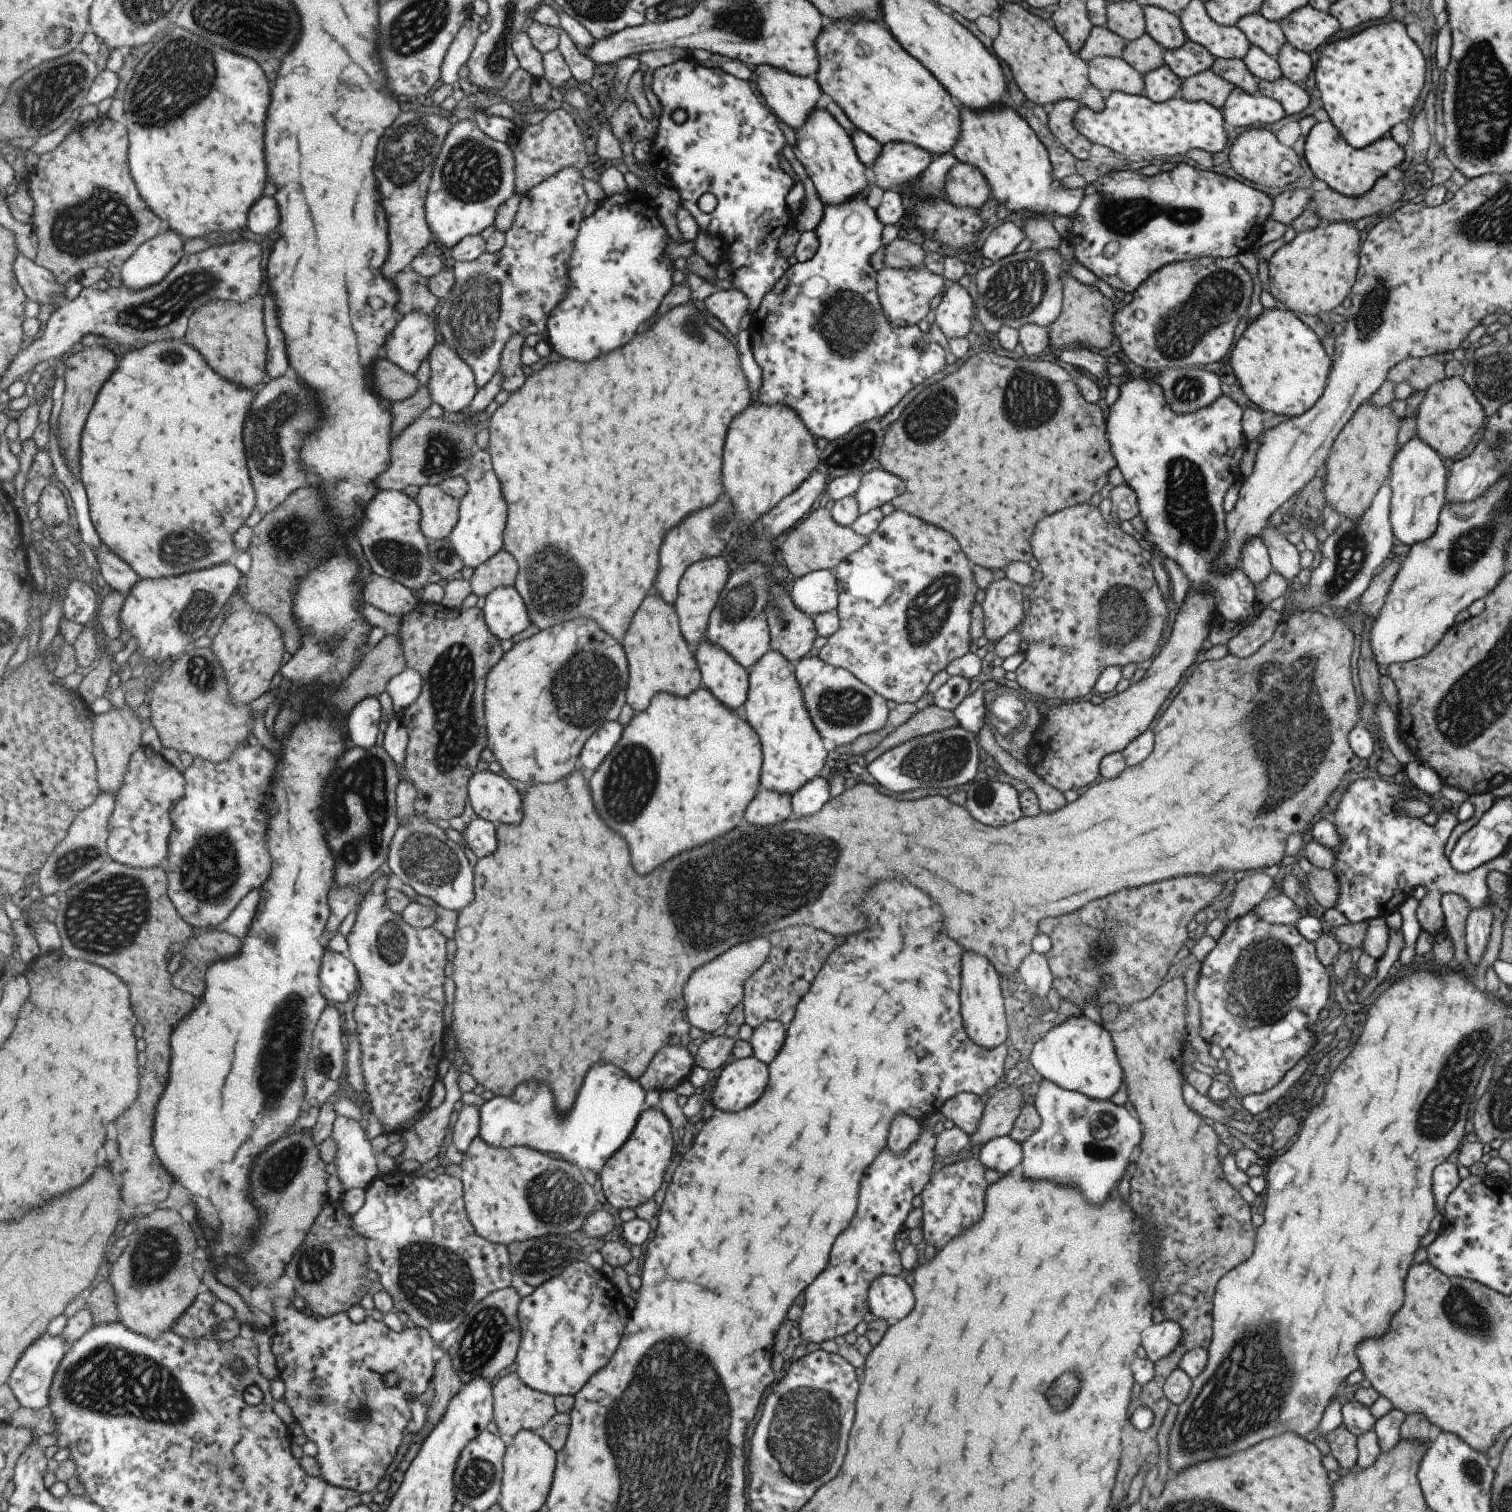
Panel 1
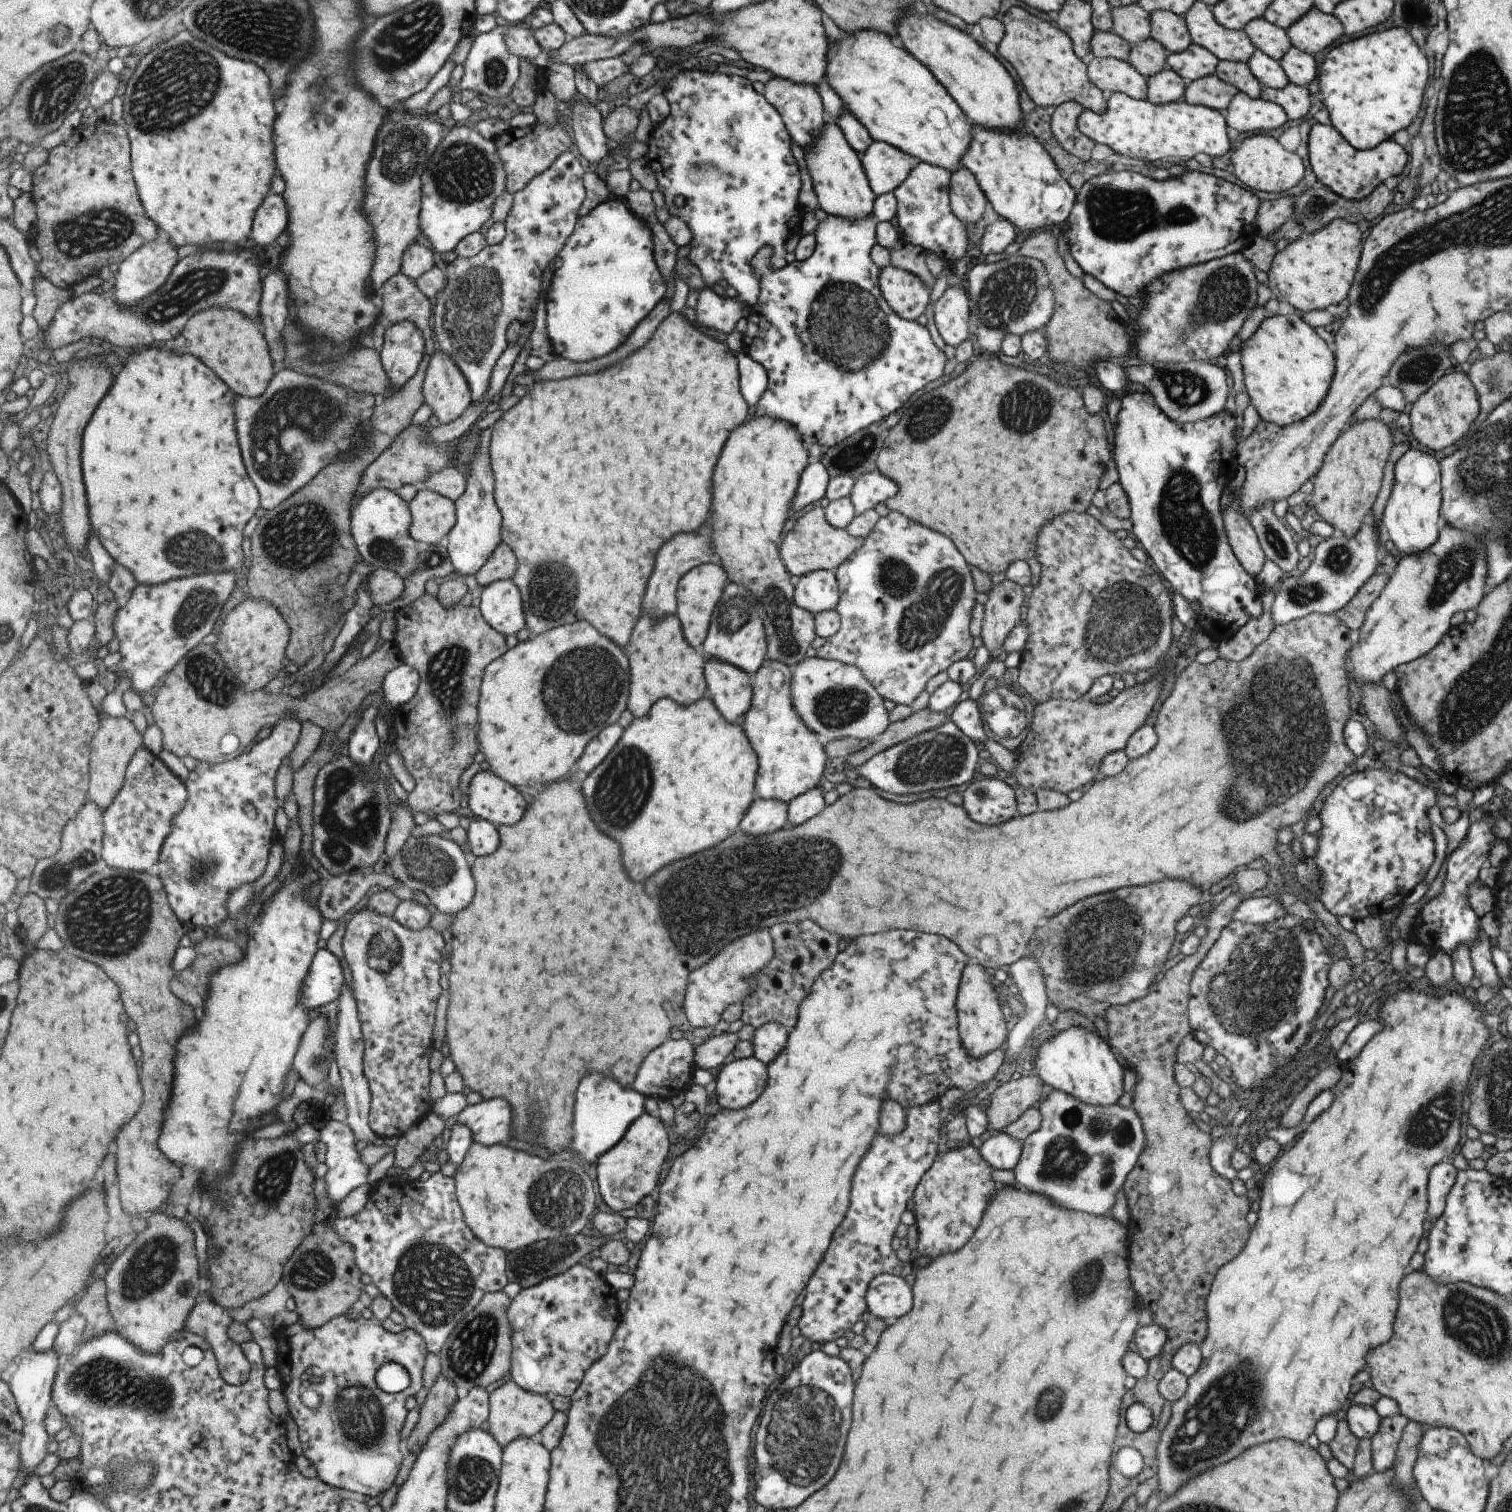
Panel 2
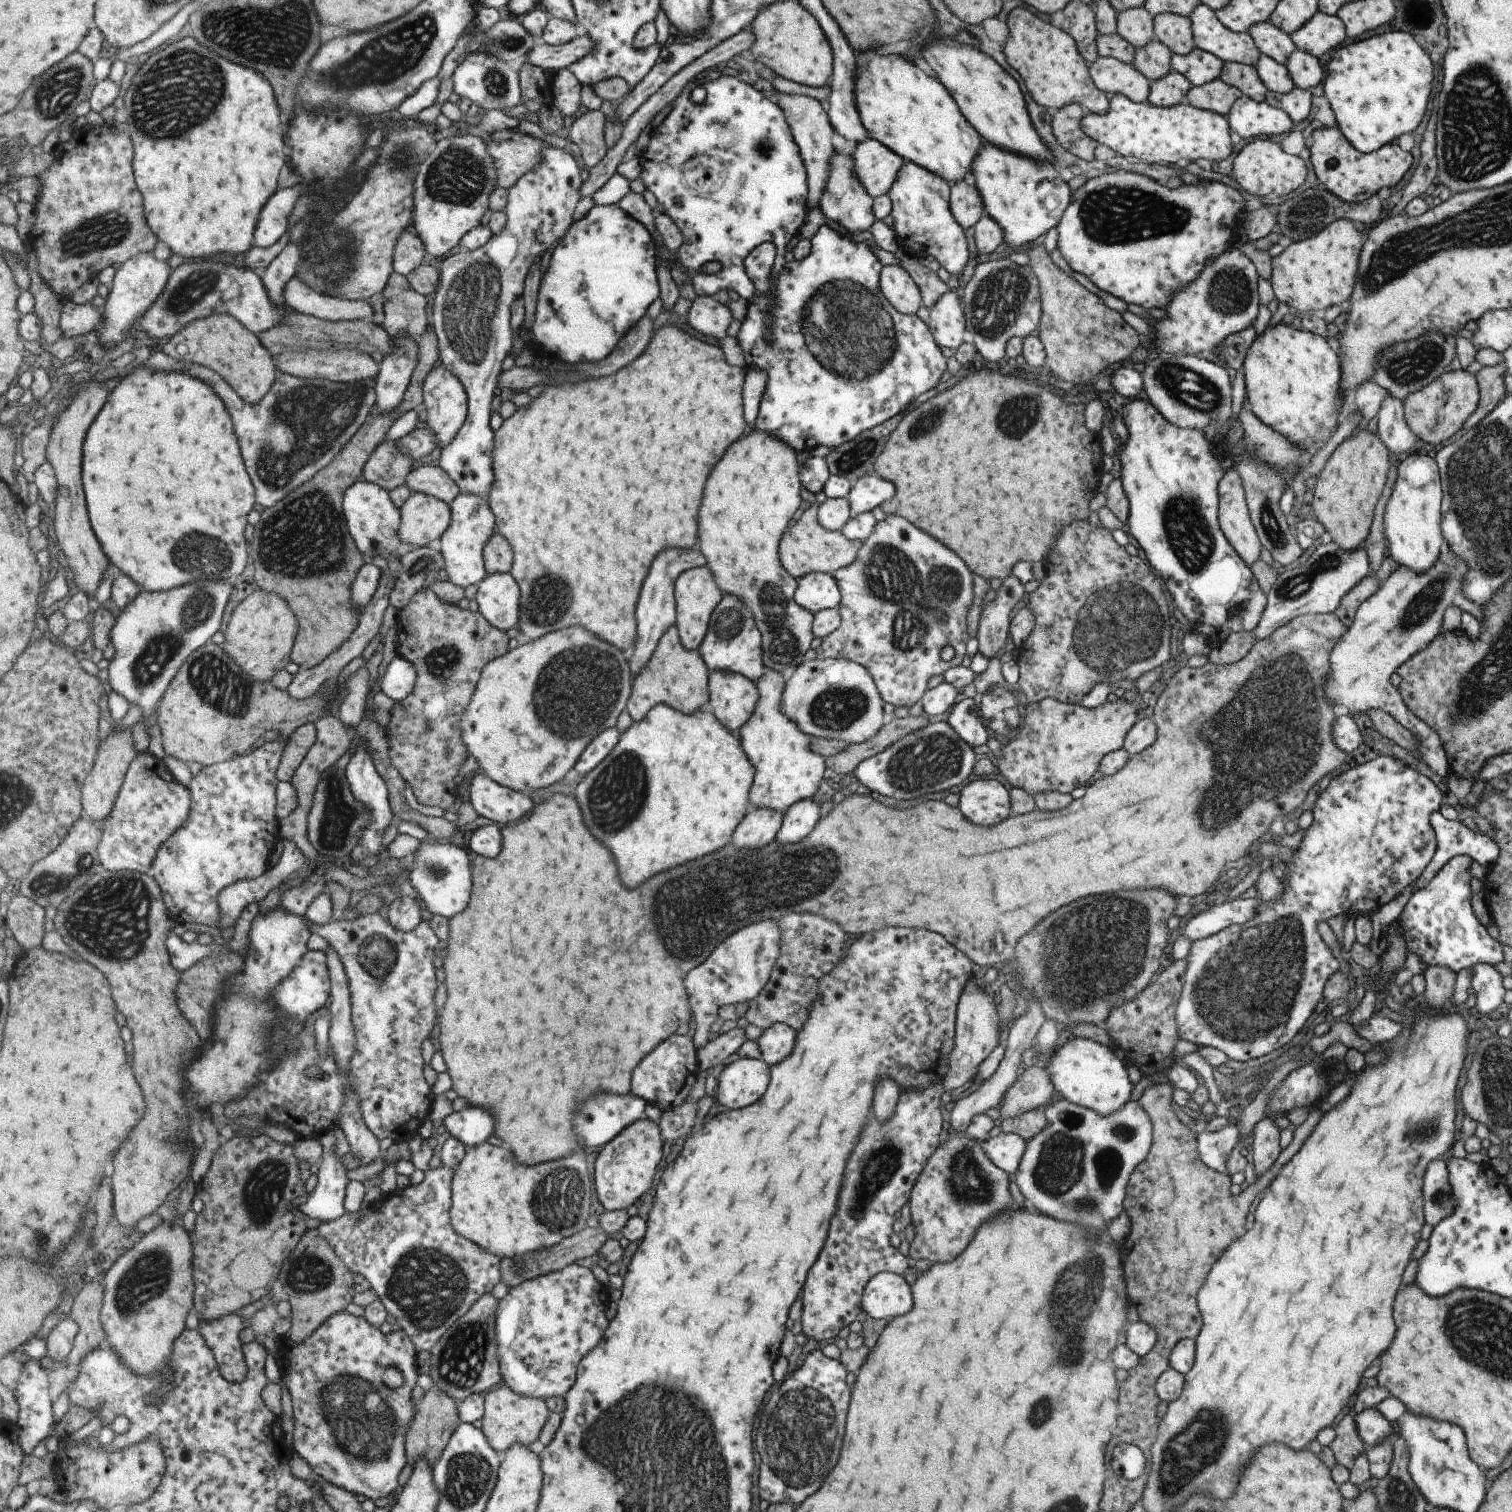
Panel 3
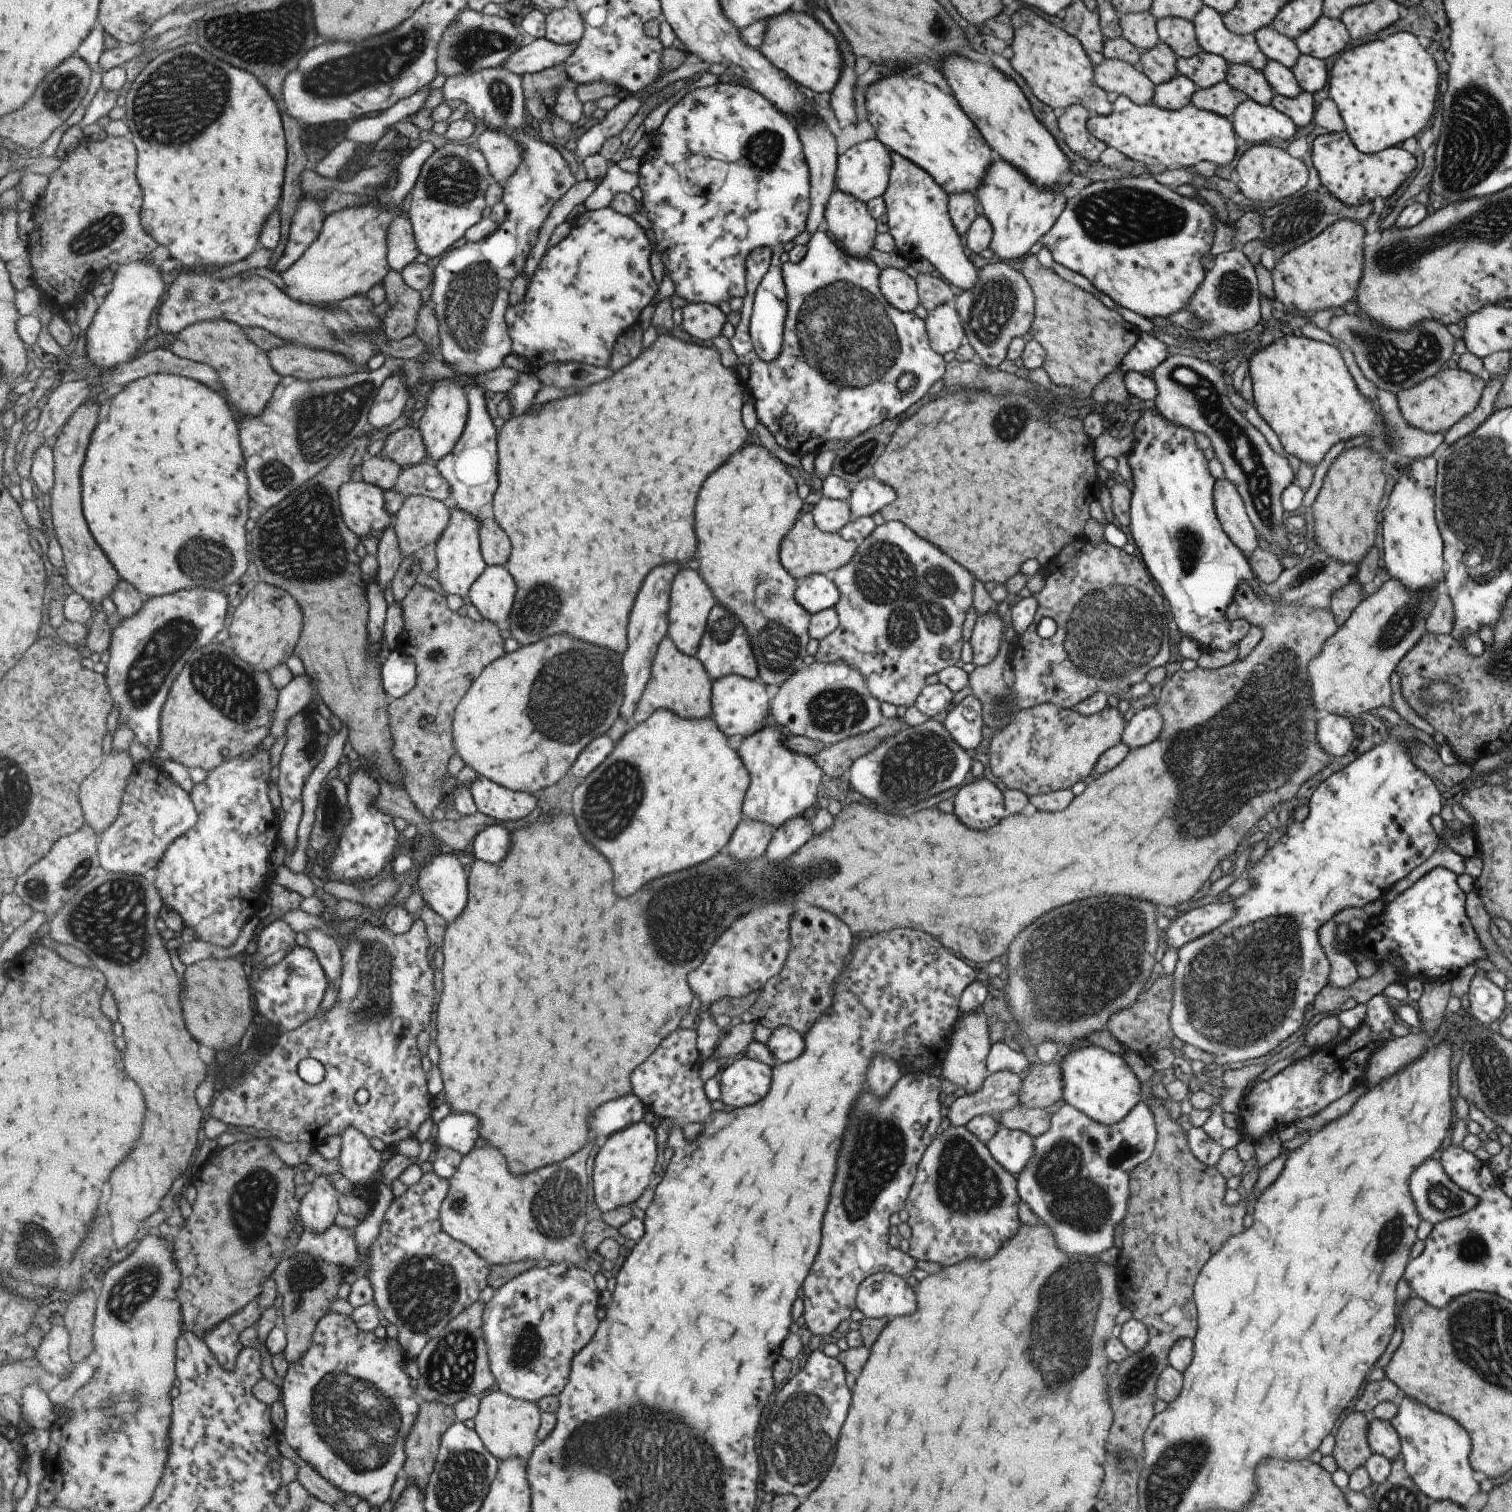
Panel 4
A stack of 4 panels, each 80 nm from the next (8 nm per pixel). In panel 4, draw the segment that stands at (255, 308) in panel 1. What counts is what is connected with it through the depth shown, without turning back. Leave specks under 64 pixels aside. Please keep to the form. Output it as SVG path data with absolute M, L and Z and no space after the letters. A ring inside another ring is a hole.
M208 319L192 324L175 336L170 349L181 358L208 364L217 371L228 390L231 406L238 412L235 416L262 413L283 377L272 365L267 350L250 339L240 324L227 319Z

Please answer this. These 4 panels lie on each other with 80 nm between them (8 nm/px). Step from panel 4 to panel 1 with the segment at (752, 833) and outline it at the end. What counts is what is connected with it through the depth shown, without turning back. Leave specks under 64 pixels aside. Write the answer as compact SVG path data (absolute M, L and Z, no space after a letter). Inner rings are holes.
M759 788L753 800L747 804L743 819L749 824L770 827L791 817L792 804L787 793Z

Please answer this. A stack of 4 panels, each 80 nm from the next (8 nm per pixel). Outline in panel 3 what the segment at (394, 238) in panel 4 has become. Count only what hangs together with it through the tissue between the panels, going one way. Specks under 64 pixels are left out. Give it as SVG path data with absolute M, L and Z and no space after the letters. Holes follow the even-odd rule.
M408 231L399 236L399 243L395 244L394 268L395 273L409 276L415 268L419 268L430 258L423 240Z

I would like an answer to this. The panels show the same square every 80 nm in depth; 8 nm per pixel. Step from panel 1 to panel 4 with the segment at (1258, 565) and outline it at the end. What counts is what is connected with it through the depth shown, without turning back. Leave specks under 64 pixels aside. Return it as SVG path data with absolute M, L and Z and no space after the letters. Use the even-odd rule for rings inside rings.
M1216 480L1212 497L1214 511L1225 536L1242 552L1251 554L1257 547L1255 528L1246 513L1243 501L1231 481Z

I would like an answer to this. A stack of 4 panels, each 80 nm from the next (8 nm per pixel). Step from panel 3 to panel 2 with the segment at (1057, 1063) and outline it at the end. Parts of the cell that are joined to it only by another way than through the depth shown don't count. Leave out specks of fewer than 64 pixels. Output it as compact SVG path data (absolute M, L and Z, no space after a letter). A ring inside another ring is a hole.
M1071 1026L1062 1032L1051 1033L1037 1048L1032 1060L1034 1071L1053 1090L1069 1094L1075 1100L1089 1106L1111 1106L1117 1104L1124 1094L1123 1070L1113 1056L1107 1042L1091 1030Z

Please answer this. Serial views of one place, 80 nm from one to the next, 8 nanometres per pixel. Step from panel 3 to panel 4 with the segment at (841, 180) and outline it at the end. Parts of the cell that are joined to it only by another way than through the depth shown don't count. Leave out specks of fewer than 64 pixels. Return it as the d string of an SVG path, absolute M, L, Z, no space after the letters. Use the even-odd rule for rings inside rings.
M834 186L825 203L823 225L840 251L854 257L868 257L877 224L866 203Z

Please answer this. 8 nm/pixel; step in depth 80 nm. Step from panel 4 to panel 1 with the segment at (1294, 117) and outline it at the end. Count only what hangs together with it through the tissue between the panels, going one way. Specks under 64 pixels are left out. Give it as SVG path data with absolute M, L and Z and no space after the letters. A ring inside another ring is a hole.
M1281 76L1270 83L1266 80L1258 80L1257 92L1263 96L1277 100L1283 107L1285 114L1297 114L1309 104L1309 96L1303 85L1290 83Z

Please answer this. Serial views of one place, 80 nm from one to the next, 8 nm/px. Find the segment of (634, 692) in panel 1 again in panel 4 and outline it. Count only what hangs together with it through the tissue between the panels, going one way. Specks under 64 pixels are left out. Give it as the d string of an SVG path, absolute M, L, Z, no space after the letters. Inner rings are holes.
M663 638L650 666L650 678L643 687L641 698L635 703L632 722L635 725L642 723L659 709L670 710L684 719L711 717L711 683L707 671L695 656L683 654L671 639Z

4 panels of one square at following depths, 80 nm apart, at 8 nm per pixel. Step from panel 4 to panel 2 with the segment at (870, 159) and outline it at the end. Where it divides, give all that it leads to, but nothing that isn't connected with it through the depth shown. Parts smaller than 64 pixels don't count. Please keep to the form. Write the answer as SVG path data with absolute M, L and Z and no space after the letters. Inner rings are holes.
M881 141L871 142L858 157L867 184L875 196L892 192L907 178L909 170L920 164L917 158L905 156L901 150Z

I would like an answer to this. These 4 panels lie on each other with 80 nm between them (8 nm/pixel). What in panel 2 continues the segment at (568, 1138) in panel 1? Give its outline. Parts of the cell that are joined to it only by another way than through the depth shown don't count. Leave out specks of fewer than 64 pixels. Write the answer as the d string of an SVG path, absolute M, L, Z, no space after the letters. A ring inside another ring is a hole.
M603 1074L587 1076L587 1080L583 1080L583 1088L579 1088L579 1120L575 1120L575 1138L569 1146L573 1158L583 1160L583 1163L598 1163L599 1158L626 1135L629 1124L643 1114L643 1102L643 1096L631 1085L623 1088ZM505 1098L481 1102L465 1107L456 1115L456 1124L467 1124L473 1132L473 1142L488 1146L505 1144L515 1138L513 1130L513 1108Z

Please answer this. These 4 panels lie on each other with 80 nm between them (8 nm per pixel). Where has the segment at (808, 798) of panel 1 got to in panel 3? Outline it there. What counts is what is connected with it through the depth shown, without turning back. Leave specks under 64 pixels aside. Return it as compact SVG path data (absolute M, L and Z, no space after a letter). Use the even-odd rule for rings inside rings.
M820 797L809 800L799 800L797 804L791 804L791 807L787 808L787 812L782 814L783 819L781 820L781 826L779 826L779 830L777 830L777 835L774 839L781 848L787 846L787 844L799 842L801 838L805 838L805 836L813 830L813 826L815 826L819 819L820 801Z

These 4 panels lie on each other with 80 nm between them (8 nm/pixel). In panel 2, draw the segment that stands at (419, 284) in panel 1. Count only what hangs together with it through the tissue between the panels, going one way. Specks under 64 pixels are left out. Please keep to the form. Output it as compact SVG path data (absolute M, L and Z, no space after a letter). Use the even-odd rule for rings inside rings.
M398 273L387 282L382 296L382 316L387 326L411 320L419 322L423 332L427 332L427 342L435 341L431 328L433 304L417 286L417 282L403 273Z

